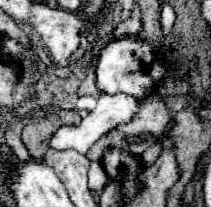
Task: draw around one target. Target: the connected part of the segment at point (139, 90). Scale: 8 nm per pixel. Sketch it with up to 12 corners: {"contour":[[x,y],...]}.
{"contour":[[122,38],[102,48],[96,86],[142,98],[166,66],[148,42]]}

